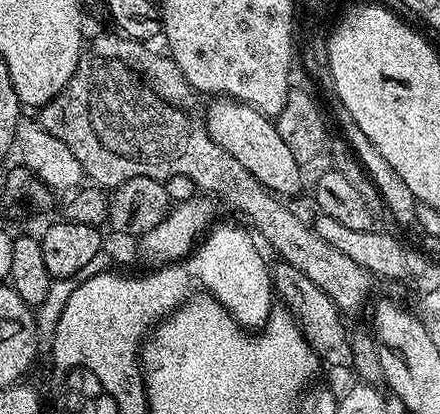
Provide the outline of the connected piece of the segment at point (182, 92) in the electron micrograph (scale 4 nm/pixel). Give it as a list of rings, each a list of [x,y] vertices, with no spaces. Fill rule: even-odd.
[[[113,33],[98,34],[91,42],[89,39],[85,43],[72,80],[68,80],[65,88],[40,110],[42,126],[52,136],[64,140],[68,148],[72,148],[72,156],[80,160],[83,175],[91,183],[103,188],[115,188],[136,176],[161,180],[187,178],[190,182],[196,182],[202,189],[199,191],[219,199],[222,197],[232,209],[239,210],[247,218],[245,221],[259,235],[262,233],[266,237],[267,244],[278,253],[277,257],[292,264],[292,268],[300,268],[300,272],[304,272],[304,276],[308,276],[308,280],[312,280],[316,288],[323,290],[343,315],[349,316],[364,309],[366,301],[368,306],[371,301],[370,289],[376,283],[375,275],[356,264],[356,260],[348,260],[348,256],[344,256],[344,252],[337,248],[332,248],[332,244],[324,244],[324,240],[320,240],[309,221],[305,222],[300,215],[293,214],[282,203],[285,201],[281,197],[262,186],[244,168],[244,164],[240,164],[240,160],[228,156],[228,152],[224,152],[224,148],[220,148],[220,144],[212,140],[205,117],[201,113],[193,114],[190,111],[197,108],[199,95],[169,53],[157,54],[156,51],[149,50],[151,47],[145,42],[136,42],[121,33]]]

